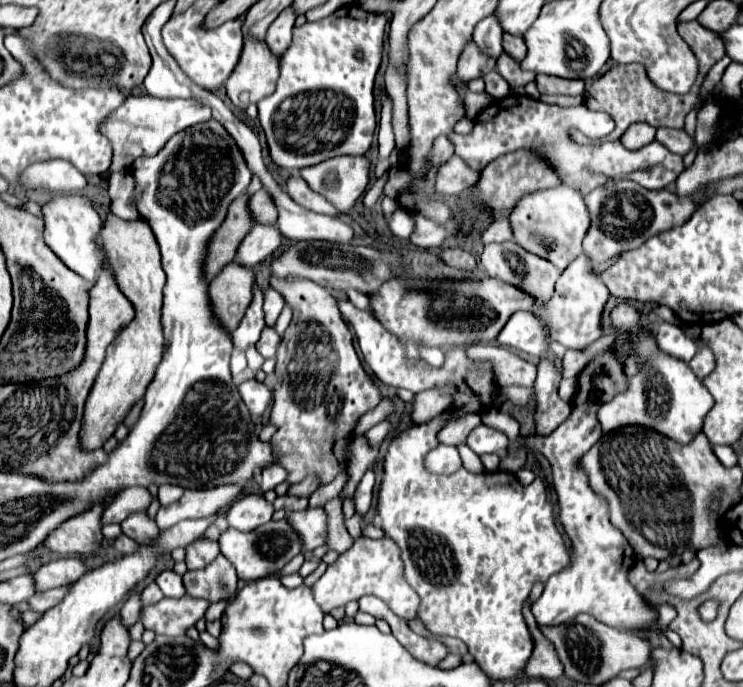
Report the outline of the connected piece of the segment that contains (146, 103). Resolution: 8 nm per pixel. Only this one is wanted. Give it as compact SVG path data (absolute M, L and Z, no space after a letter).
M129 96L101 126L103 134L113 144L113 164L111 172L127 170L135 158L157 154L167 140L199 122L211 120L211 108L201 106L197 100L183 98L153 98L153 96Z

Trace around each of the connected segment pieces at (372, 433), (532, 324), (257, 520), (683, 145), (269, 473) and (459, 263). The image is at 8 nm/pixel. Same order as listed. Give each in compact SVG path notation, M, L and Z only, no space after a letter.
M383 420L383 422L379 422L377 426L373 426L371 430L367 430L367 440L369 440L369 444L371 446L377 446L377 444L381 444L383 442L383 438L387 436L387 432L391 430L391 422L389 420Z
M531 312L513 314L513 318L509 318L505 328L497 336L497 342L501 346L509 346L531 356L543 356L549 350L545 342L545 332Z
M247 494L231 504L225 518L231 528L249 532L249 530L255 530L257 526L269 522L273 512L275 512L273 504L269 504L261 494Z
M657 128L655 140L667 146L671 152L677 152L681 156L685 156L693 146L693 140L687 136L687 132L675 130L675 128Z
M267 466L263 468L263 478L261 478L261 492L267 492L267 490L273 490L277 484L285 482L287 478L287 472L281 468L281 466Z
M449 248L443 250L441 258L445 260L445 264L449 266L457 266L457 268L465 268L465 270L477 270L477 260L471 252L465 252L461 248Z

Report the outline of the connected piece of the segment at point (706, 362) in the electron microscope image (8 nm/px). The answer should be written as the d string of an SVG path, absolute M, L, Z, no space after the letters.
M703 348L703 350L699 350L697 358L693 358L693 360L689 362L689 366L691 366L693 372L703 380L703 378L707 378L707 376L715 370L715 356L713 356L713 352L709 352L707 348Z

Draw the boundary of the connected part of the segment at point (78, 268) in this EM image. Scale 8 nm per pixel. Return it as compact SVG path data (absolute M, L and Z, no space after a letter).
M53 196L43 206L43 218L45 218L45 242L47 246L63 260L67 268L77 272L87 282L95 282L99 270L105 262L105 252L95 242L95 238L101 232L103 220L99 214L91 208L91 202L85 196Z

